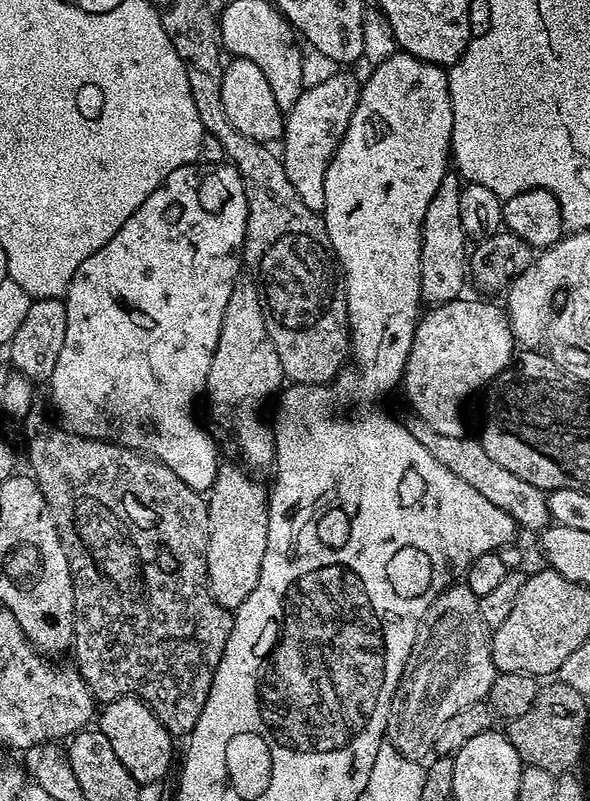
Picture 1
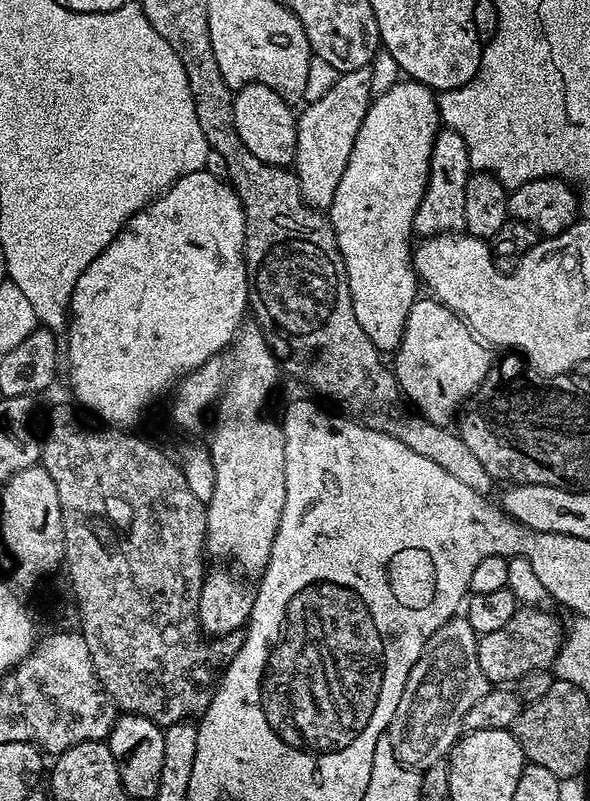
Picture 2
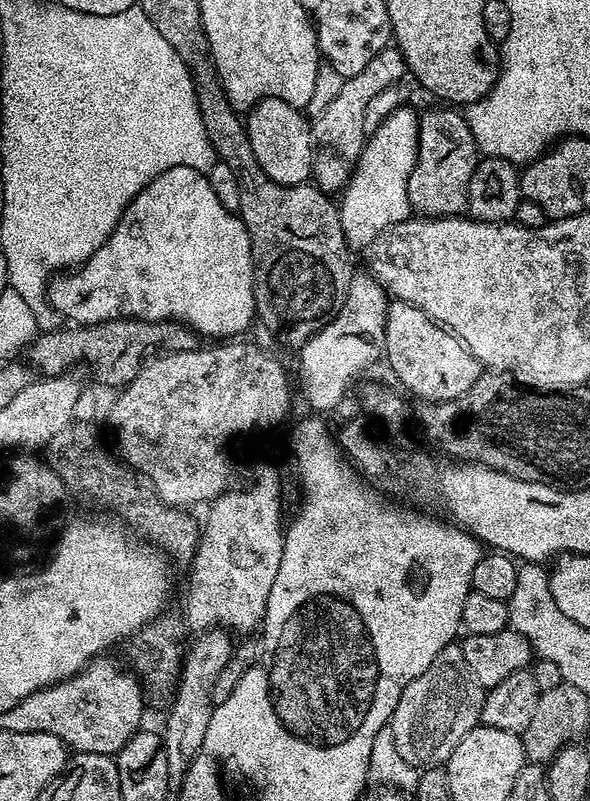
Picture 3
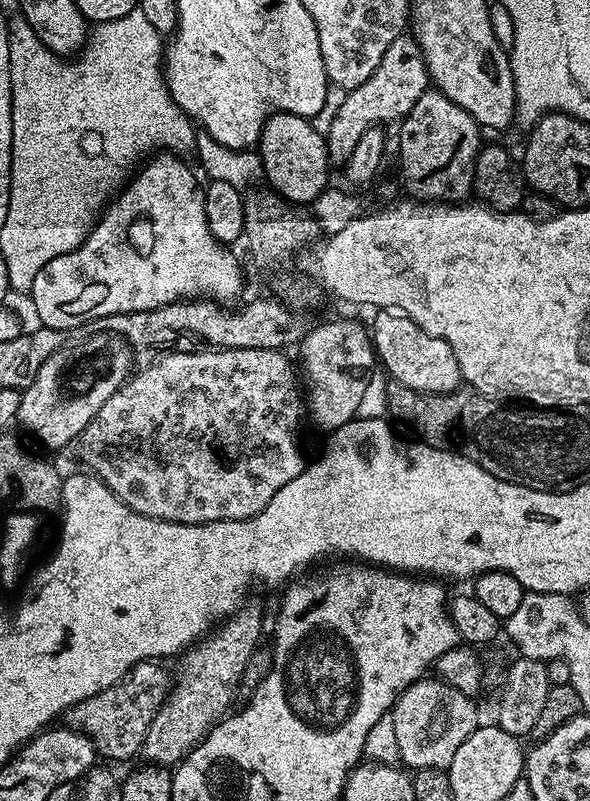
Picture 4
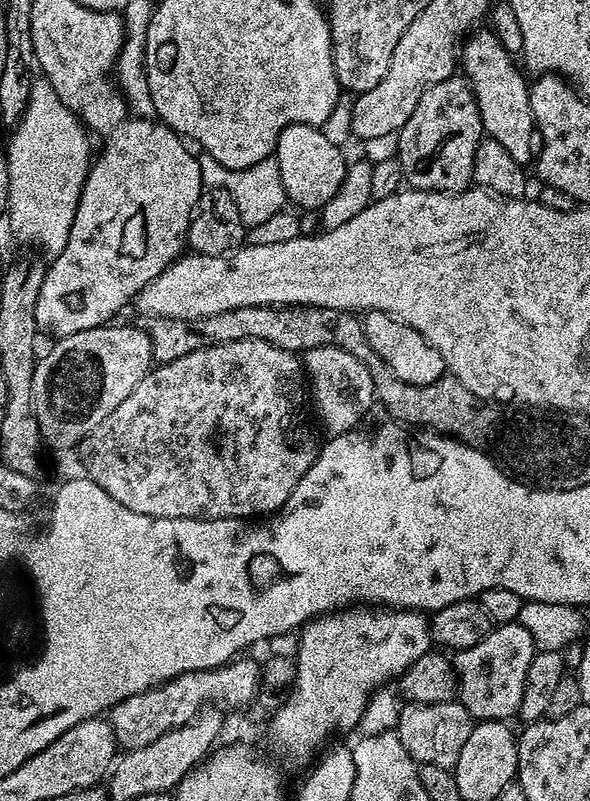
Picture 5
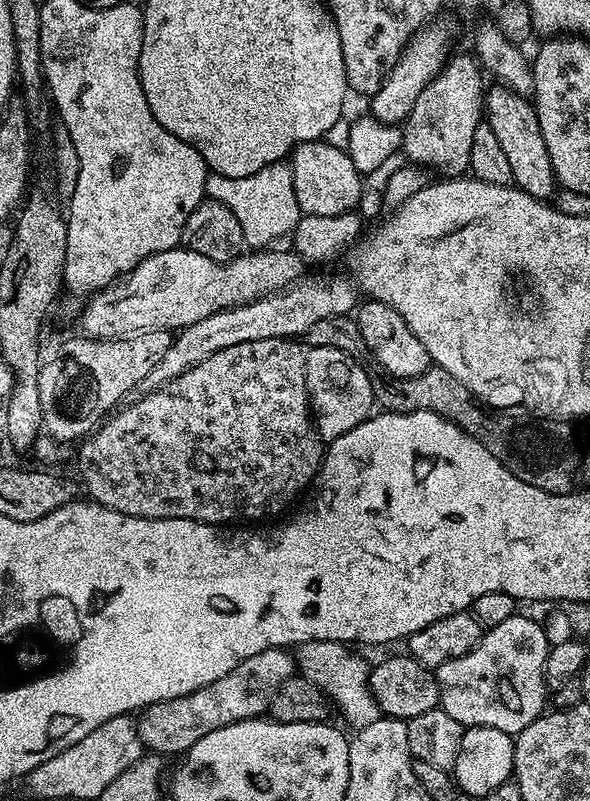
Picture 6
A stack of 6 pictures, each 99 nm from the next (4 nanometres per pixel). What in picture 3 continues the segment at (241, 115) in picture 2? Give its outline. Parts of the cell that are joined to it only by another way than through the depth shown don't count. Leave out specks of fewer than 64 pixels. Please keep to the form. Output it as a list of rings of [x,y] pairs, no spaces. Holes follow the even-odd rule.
[[[278,98],[260,100],[247,113],[246,131],[256,165],[274,182],[302,184],[311,177],[312,126],[303,111],[290,107]]]

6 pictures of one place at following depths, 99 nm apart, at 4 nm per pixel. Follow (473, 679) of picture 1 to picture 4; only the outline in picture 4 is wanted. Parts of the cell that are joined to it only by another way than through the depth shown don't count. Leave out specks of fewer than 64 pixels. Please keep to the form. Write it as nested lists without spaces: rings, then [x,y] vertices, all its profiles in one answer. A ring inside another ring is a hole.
[[[421,678],[402,692],[392,706],[398,754],[409,769],[442,768],[454,762],[454,750],[478,727],[473,697],[454,690],[439,678]]]

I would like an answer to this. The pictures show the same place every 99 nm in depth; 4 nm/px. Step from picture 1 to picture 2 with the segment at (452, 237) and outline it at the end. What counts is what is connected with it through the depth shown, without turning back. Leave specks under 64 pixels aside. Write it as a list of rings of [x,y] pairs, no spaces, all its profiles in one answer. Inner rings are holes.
[[[441,127],[432,143],[428,181],[422,200],[418,202],[418,214],[414,214],[412,230],[417,237],[456,234],[465,227],[466,182],[472,171],[473,166],[468,161],[468,151],[466,142],[462,142],[462,134],[452,128]]]

